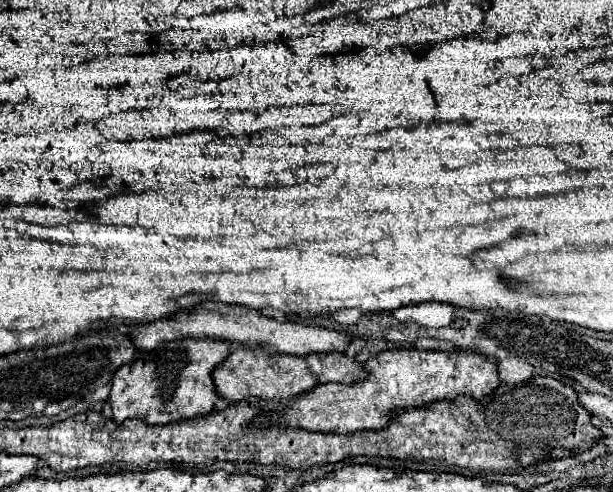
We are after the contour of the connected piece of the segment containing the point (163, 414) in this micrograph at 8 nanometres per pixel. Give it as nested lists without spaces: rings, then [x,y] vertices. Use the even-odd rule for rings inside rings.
[[[187,337],[187,339],[179,339],[179,341],[173,341],[167,345],[161,345],[155,351],[141,353],[135,361],[131,361],[129,365],[123,365],[113,375],[111,393],[107,397],[107,401],[111,403],[111,409],[113,409],[113,421],[123,423],[125,419],[135,417],[135,419],[145,419],[145,423],[149,423],[149,425],[167,425],[173,421],[193,419],[193,417],[211,413],[213,405],[219,399],[213,379],[211,379],[211,371],[215,369],[215,365],[219,365],[229,355],[229,349],[231,349],[231,345],[227,341]]]

